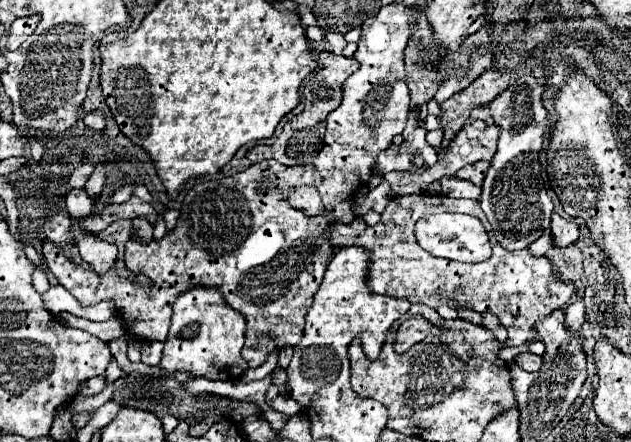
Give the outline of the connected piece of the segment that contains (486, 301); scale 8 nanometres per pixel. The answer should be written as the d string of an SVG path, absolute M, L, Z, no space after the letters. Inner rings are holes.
M411 194L411 196L395 196L389 200L385 212L381 214L381 222L375 226L365 224L361 218L355 218L351 224L341 224L335 222L331 230L331 244L333 246L365 246L373 252L371 256L371 270L369 270L369 288L375 294L385 294L391 298L405 298L411 304L427 304L433 310L439 310L441 306L451 306L451 308L471 308L475 312L493 312L501 324L507 328L509 338L503 342L503 346L519 346L523 342L535 340L537 338L537 328L535 322L549 316L555 308L565 308L569 298L575 294L575 284L571 280L561 280L559 272L553 270L553 262L547 256L535 258L529 248L523 250L507 250L499 246L495 240L491 224L487 220L483 210L479 208L479 200L457 200L457 198L447 198L439 194ZM445 210L459 210L465 214L481 220L491 241L492 255L485 262L477 264L465 264L465 262L451 262L445 258L435 258L427 254L417 242L415 242L415 222L423 216L429 216L429 212L445 212Z

